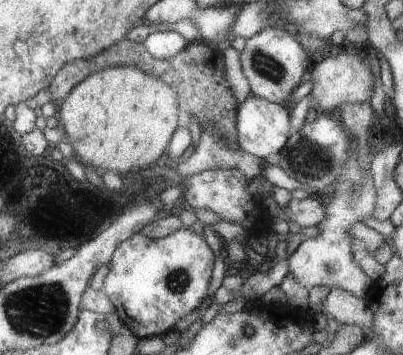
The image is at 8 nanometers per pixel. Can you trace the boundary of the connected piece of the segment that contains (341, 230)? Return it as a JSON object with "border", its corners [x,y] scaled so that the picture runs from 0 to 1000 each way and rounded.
{"border":[[[878,394],[876,417],[866,420],[859,462],[849,470],[849,487],[839,493],[836,510],[829,510],[824,524],[829,527],[824,546],[787,546],[806,589],[806,611],[789,628],[792,659],[744,685],[739,701],[712,730],[715,761],[725,769],[725,780],[759,814],[814,806],[864,820],[878,837],[911,842],[923,823],[928,794],[876,730],[878,668],[868,645],[881,628],[906,628],[923,611],[928,589],[935,586],[935,527],[928,524],[921,476],[901,476],[888,459]]]}

